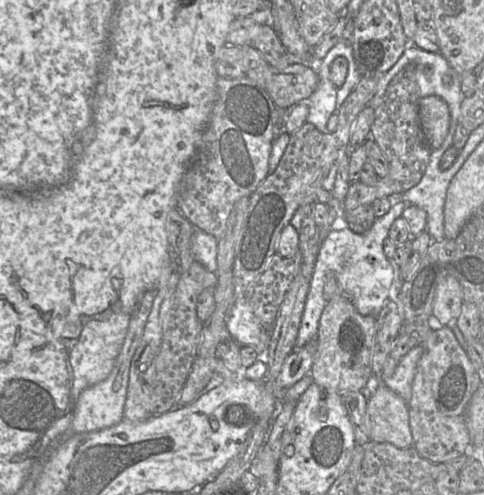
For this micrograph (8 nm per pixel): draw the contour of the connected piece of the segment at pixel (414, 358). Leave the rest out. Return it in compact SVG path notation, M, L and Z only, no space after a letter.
M415 346L401 358L392 376L381 381L383 385L402 397L407 404L412 396L414 376L422 354L423 346Z

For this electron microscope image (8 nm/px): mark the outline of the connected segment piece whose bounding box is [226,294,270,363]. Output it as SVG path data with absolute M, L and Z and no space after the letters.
M246 294L238 296L232 304L226 328L240 345L249 345L258 353L258 360L267 363L270 333L254 315Z

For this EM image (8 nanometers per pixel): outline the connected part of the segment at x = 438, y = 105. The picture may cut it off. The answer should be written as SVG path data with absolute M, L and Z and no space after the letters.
M426 96L419 100L420 124L424 138L432 150L444 142L449 126L450 111L447 103L439 96Z

